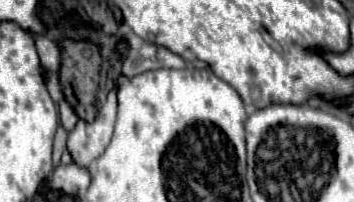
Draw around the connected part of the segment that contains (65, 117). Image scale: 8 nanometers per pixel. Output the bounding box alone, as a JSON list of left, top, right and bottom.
[60,101,78,127]

